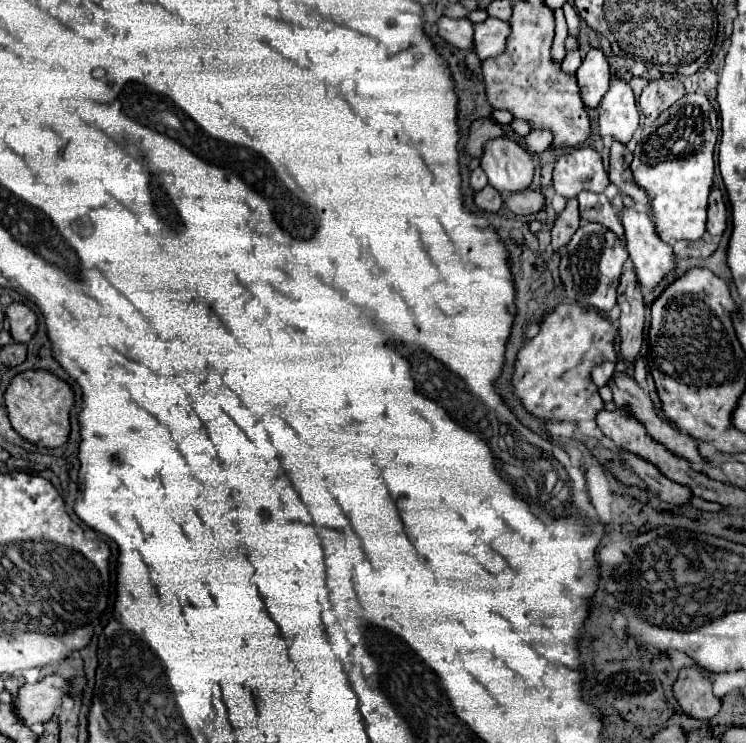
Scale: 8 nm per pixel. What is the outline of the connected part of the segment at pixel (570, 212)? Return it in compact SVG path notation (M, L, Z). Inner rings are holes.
M572 198L566 202L566 208L556 216L554 226L552 226L552 248L558 252L562 246L566 246L572 238L572 234L580 226L580 216L578 216L578 200Z

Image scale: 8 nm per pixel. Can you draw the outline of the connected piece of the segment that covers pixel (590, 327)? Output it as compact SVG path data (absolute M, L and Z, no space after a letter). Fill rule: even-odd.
M558 304L552 312L546 312L540 320L540 332L520 348L514 362L512 386L524 410L540 420L550 420L550 422L552 420L560 420L560 422L592 420L596 412L604 408L604 402L590 378L590 372L602 360L616 362L614 336L616 336L614 324L602 314L598 314L594 308L582 308L578 304Z

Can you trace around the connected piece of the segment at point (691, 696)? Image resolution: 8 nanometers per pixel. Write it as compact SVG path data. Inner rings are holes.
M698 666L682 668L672 688L682 712L694 720L708 720L720 708L720 700L712 694L712 684L704 676L710 674Z

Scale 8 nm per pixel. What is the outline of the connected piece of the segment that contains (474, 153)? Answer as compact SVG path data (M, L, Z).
M492 118L474 120L468 128L468 140L466 140L464 152L470 158L478 158L482 154L484 142L488 142L490 138L498 138L498 136L502 136L502 128Z

